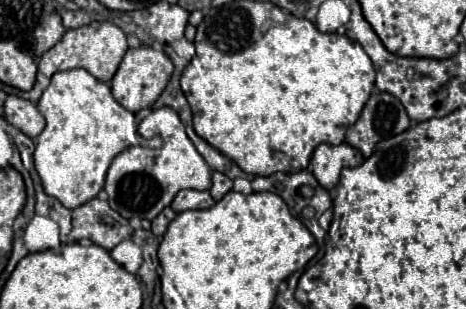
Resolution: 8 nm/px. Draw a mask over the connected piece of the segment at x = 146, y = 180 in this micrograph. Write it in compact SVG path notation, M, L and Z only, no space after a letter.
M163 106L159 110L153 110L141 124L139 134L143 138L159 136L163 140L163 146L153 150L142 146L132 146L123 150L119 156L115 156L113 164L107 170L105 180L105 192L109 194L109 206L123 214L125 218L139 216L153 220L165 206L171 204L175 194L185 188L193 190L209 190L211 188L211 168L203 160L203 156L197 152L193 142L185 134L185 126L175 110L169 106Z

